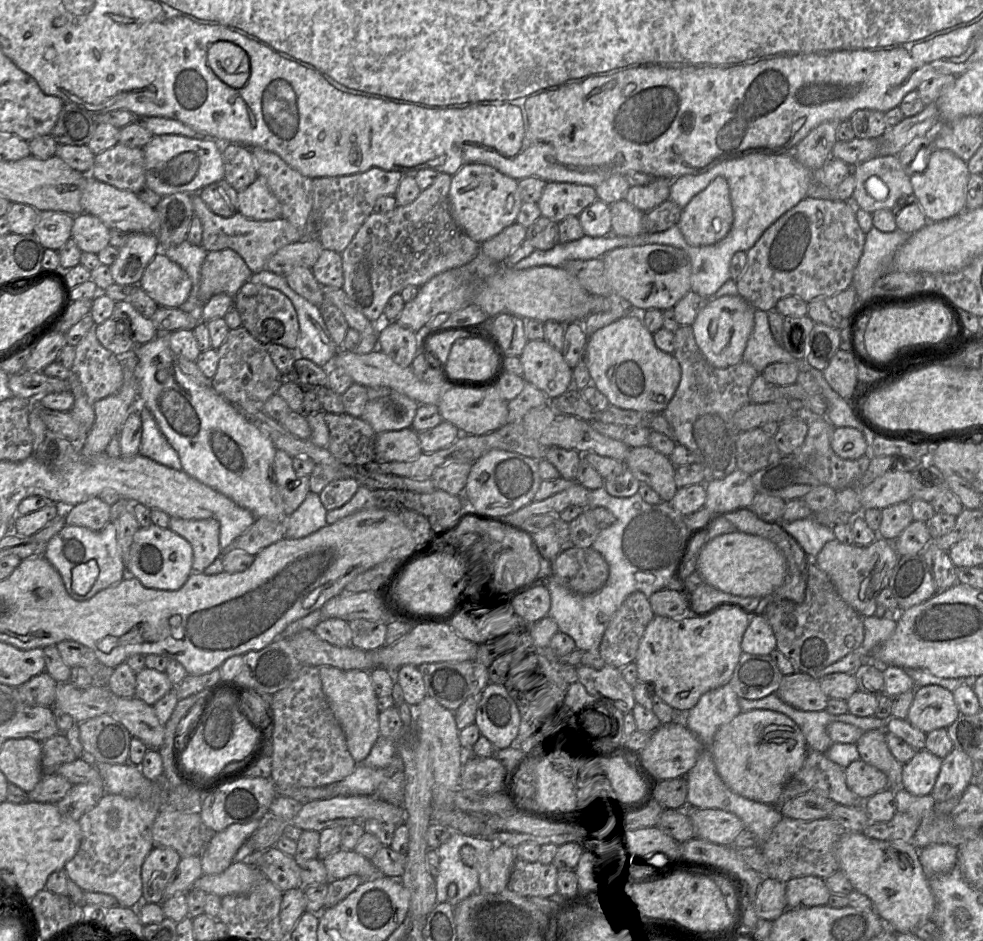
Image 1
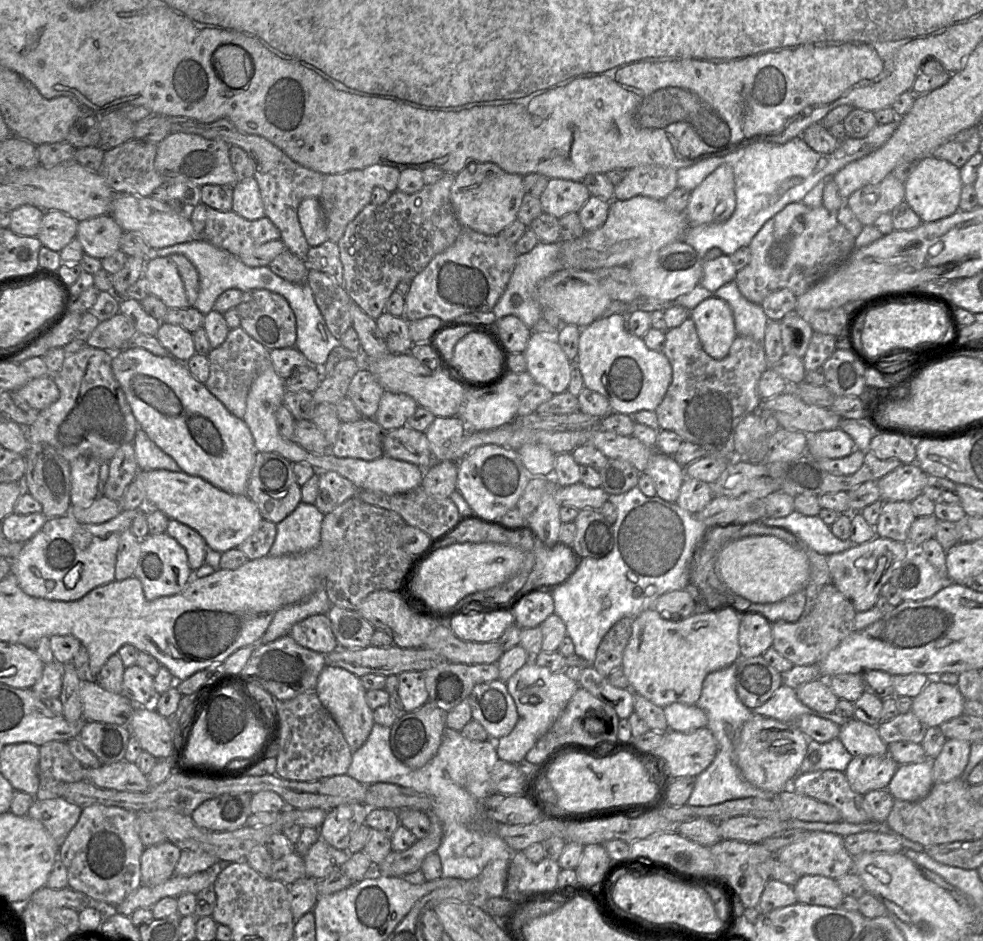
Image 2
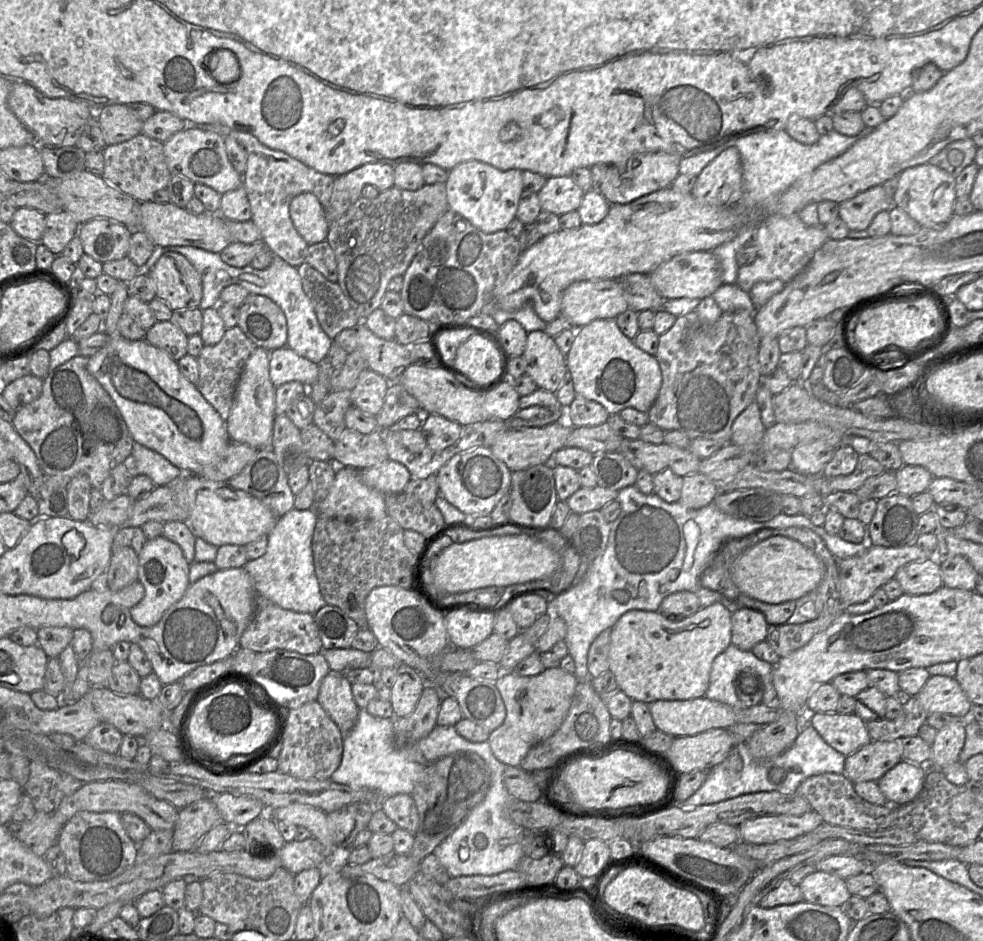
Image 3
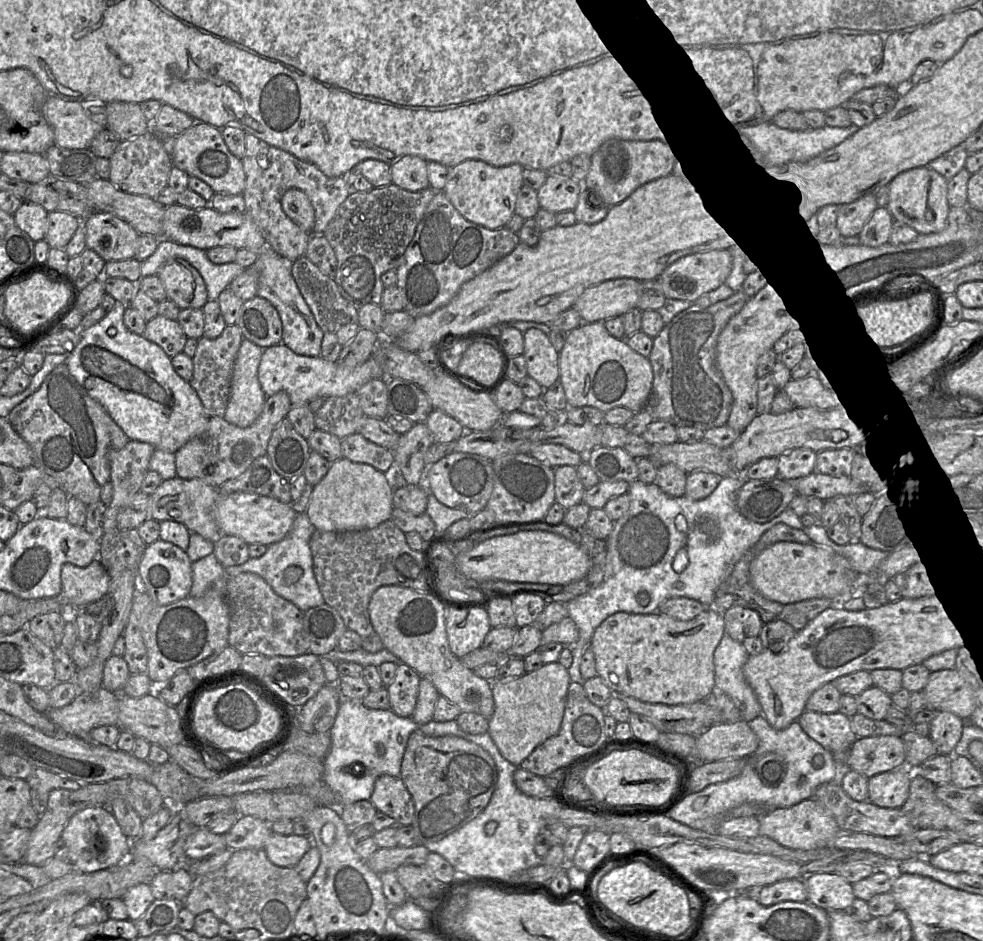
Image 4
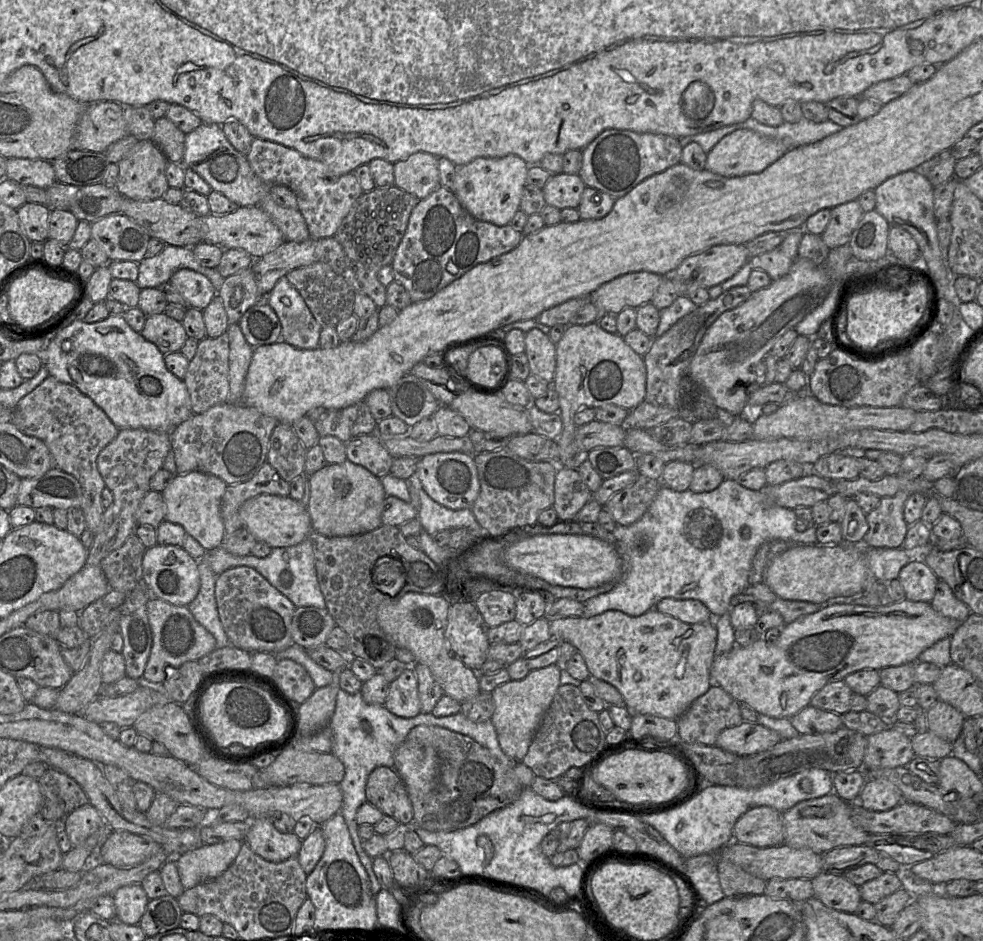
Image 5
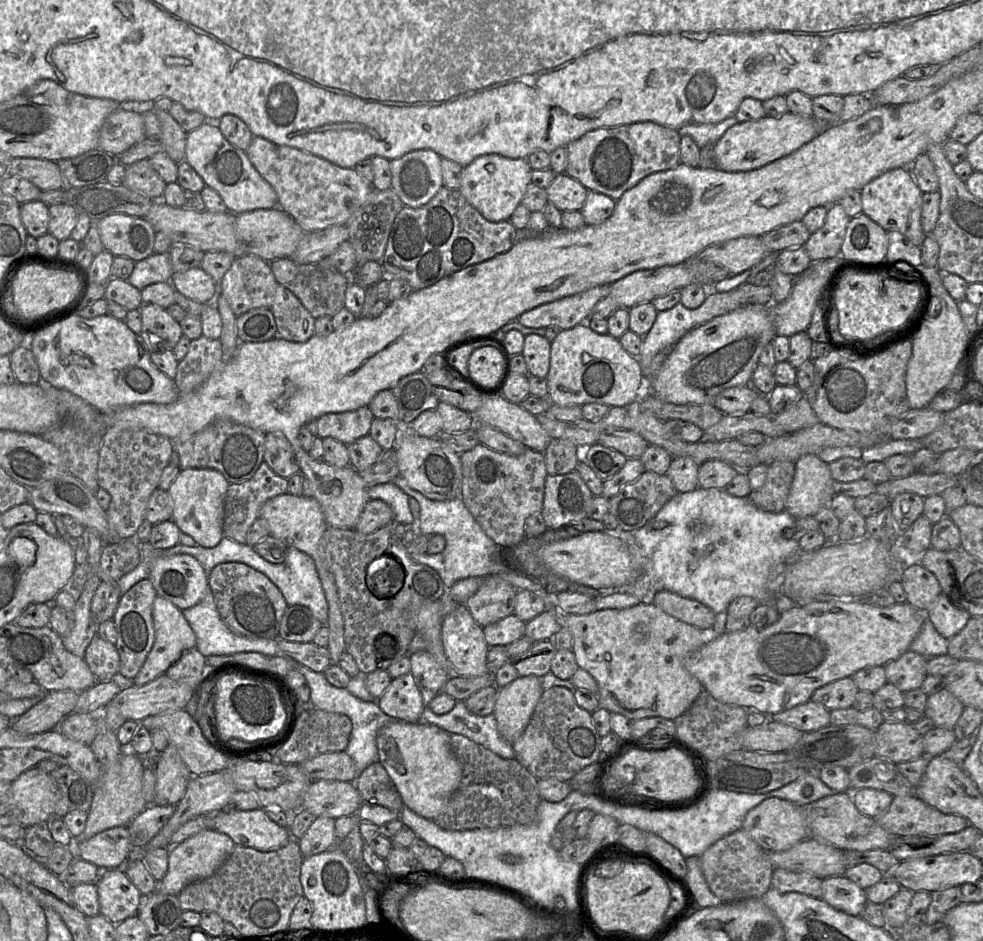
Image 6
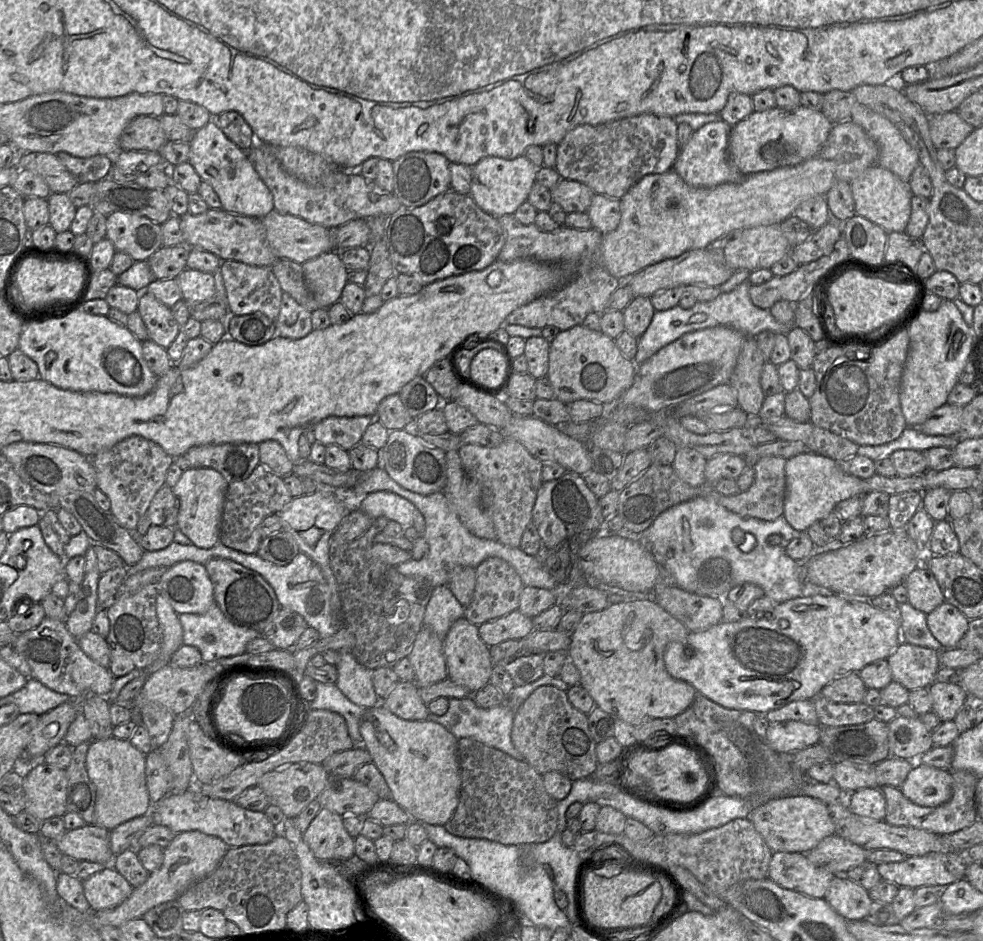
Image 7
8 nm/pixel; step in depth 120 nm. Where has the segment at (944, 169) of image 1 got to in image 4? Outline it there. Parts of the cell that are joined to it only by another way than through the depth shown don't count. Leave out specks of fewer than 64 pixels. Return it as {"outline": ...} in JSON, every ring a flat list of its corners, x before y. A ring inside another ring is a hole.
{"outline":[[928,166,909,169,889,182,886,207,894,220,905,223,918,234,941,232,948,226,947,216,950,206,947,199,947,183,947,179]]}

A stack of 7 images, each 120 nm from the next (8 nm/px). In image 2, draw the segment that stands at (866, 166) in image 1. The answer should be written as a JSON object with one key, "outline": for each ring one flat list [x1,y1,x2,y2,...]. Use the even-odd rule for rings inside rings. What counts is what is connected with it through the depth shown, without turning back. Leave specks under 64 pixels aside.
{"outline":[[892,173,881,182,854,191,845,204,863,225,872,225,883,213,890,213,905,201,905,186]]}

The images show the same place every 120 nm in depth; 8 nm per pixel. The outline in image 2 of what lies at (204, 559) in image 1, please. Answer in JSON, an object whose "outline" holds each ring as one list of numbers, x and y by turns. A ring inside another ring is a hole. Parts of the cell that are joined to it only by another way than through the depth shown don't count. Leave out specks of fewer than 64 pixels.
{"outline":[[169,519,166,533,185,549,188,565,192,571,204,564,208,546,197,531,177,520]]}

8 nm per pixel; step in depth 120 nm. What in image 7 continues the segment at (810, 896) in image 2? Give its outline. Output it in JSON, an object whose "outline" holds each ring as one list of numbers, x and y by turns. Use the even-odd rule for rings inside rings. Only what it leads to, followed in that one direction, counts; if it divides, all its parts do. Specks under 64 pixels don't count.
{"outline":[[844,875,834,877,825,900,847,921,864,920,872,903,869,891]]}

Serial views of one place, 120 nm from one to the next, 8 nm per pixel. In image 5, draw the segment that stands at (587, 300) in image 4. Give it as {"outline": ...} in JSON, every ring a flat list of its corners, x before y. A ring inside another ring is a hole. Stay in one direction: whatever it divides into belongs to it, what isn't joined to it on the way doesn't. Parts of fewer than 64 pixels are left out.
{"outline":[[646,271,626,273,599,286,590,295,590,301,600,309,602,314,617,315,624,309,637,309,651,301,662,278,662,275]]}

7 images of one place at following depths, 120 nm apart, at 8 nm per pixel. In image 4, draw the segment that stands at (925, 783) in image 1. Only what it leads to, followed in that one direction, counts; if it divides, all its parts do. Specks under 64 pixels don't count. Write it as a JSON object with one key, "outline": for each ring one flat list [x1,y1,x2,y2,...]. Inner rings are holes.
{"outline":[[904,766,869,778,868,801,884,808,901,808,909,796,912,773]]}

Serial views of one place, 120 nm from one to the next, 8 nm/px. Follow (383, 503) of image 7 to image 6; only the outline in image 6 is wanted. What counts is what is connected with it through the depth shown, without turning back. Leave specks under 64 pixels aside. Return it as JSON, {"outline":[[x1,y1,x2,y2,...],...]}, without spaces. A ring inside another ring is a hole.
{"outline":[[389,482,369,487,367,494,369,499,379,499,390,506,393,522,403,525,413,522,414,519,409,508,409,496,395,484]]}

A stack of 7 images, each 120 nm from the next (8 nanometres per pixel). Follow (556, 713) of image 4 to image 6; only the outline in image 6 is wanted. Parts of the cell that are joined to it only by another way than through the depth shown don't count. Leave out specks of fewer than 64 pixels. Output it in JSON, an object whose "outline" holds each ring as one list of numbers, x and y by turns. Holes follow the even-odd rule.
{"outline":[[533,675,519,676,498,690,493,714,500,735,508,743,524,732,543,692,541,677]]}

